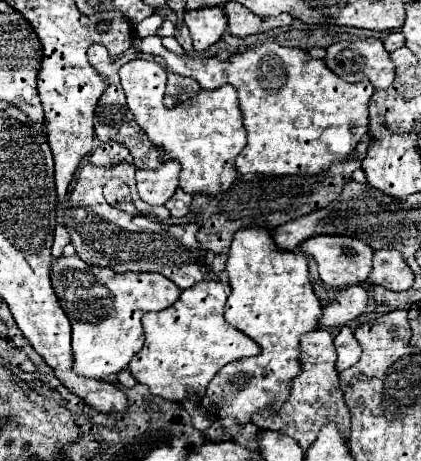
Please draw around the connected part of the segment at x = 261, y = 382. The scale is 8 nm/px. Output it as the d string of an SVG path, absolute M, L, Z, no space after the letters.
M238 231L234 235L234 241L230 245L226 271L230 277L232 293L224 307L224 319L252 337L260 345L260 353L256 357L246 357L228 363L214 375L214 379L208 383L208 389L202 399L202 407L212 417L232 417L238 425L246 425L252 421L254 413L260 411L280 411L280 407L286 403L290 395L292 379L302 371L300 363L300 339L302 335L318 329L322 307L318 297L314 295L314 289L308 281L308 259L300 251L278 251L274 247L274 241L270 239L270 231Z

